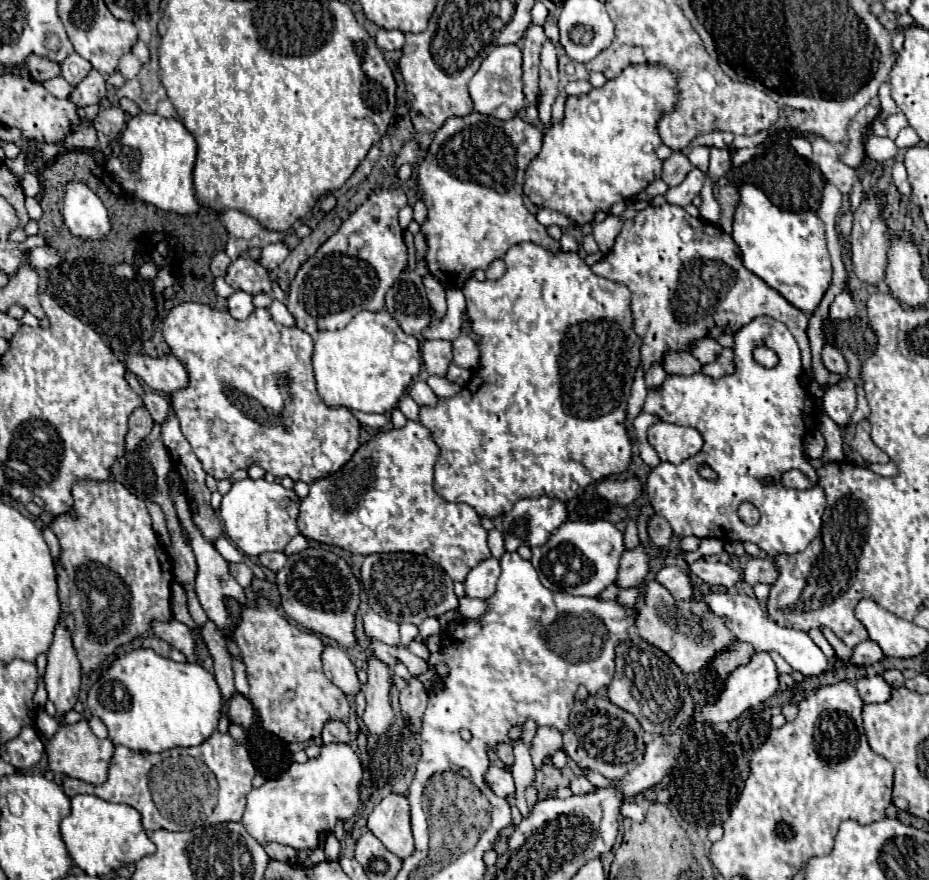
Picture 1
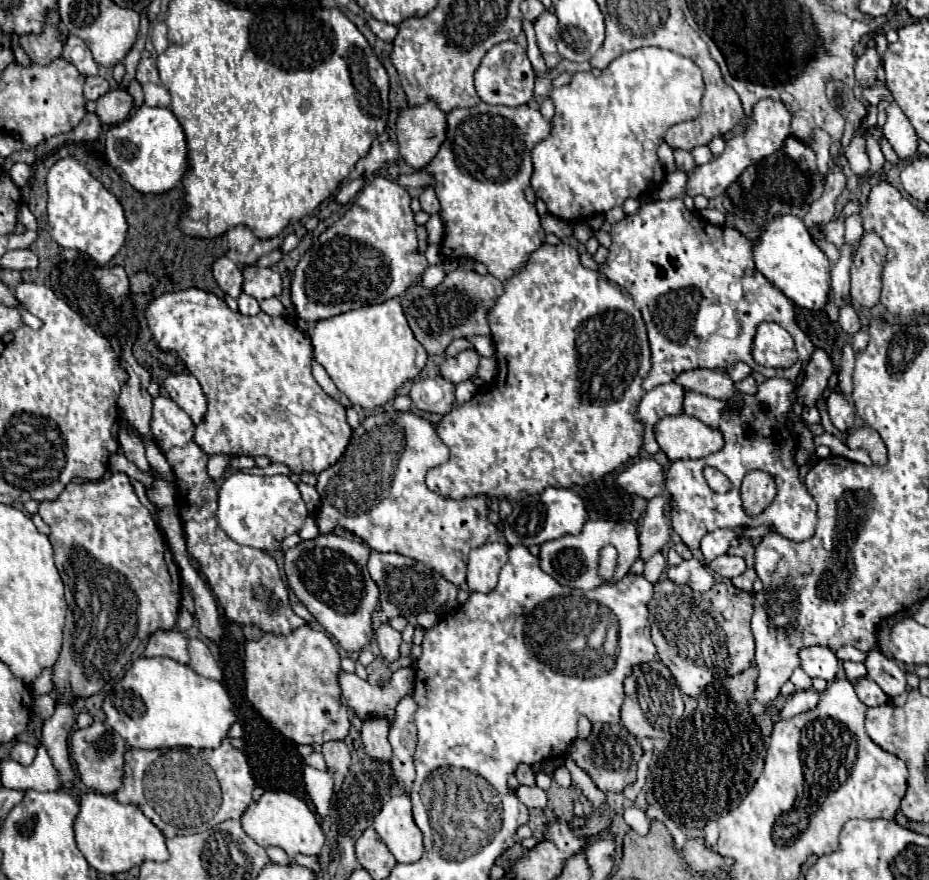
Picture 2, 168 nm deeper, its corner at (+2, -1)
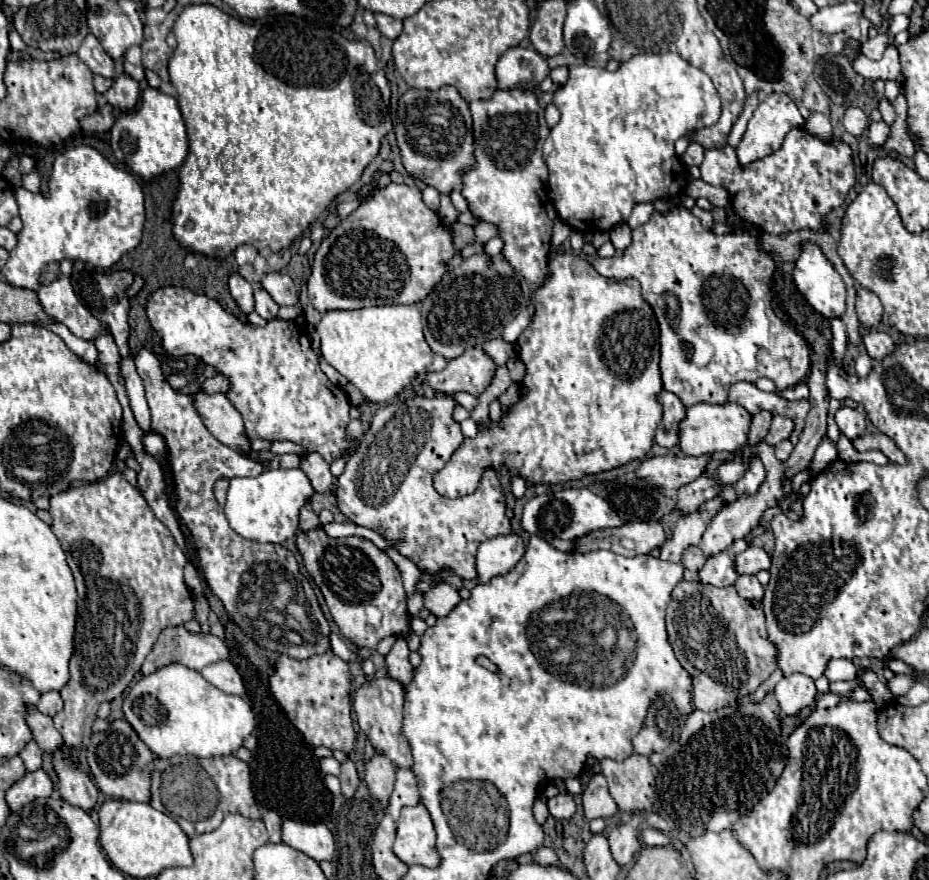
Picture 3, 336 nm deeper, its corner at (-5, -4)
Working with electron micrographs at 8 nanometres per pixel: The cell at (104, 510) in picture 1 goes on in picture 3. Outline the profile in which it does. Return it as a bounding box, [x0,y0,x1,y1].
[49,472,195,750]

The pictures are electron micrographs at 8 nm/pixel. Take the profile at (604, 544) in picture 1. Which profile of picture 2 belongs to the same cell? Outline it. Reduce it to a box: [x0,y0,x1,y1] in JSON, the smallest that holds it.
[540,521,638,589]

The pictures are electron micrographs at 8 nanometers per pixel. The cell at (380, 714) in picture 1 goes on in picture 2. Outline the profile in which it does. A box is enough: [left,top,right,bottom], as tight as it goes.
[360,715,392,761]

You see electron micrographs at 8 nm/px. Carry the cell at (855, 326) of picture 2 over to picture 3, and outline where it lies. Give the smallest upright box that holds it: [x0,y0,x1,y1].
[863,330,895,360]

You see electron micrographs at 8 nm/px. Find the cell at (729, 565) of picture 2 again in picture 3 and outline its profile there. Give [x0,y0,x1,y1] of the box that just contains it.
[735,546,771,574]

